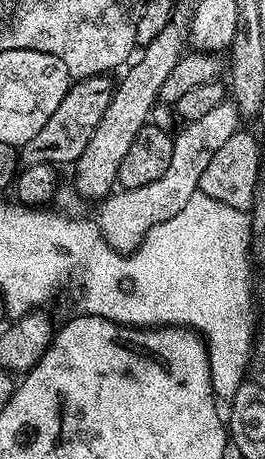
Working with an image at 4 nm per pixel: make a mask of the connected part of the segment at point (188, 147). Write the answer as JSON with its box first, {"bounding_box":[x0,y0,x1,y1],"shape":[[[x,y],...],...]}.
{"bounding_box":[96,102,240,250],"shape":[[[230,102],[212,106],[208,114],[183,123],[183,128],[174,136],[172,163],[168,170],[164,170],[164,174],[160,174],[160,178],[156,178],[156,182],[148,182],[148,186],[115,190],[101,201],[102,209],[96,213],[96,219],[108,246],[119,250],[133,250],[140,246],[144,234],[152,230],[152,226],[168,222],[172,214],[184,210],[188,198],[192,198],[192,194],[198,191],[200,174],[204,174],[208,162],[212,162],[214,155],[220,151],[220,146],[224,146],[224,142],[228,142],[232,134],[240,131],[238,123],[238,110]]]}

